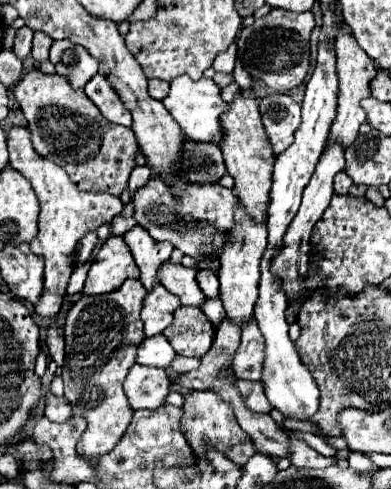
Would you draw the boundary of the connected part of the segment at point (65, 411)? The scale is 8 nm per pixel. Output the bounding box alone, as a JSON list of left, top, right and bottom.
[44,393,72,423]

